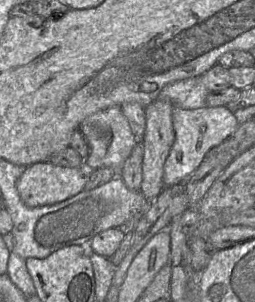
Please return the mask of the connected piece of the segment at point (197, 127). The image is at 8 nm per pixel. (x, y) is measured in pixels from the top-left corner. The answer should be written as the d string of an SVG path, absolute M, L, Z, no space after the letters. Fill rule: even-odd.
M173 106L172 121L175 140L164 164L163 183L165 187L184 183L200 166L207 152L232 135L239 125L234 114L225 106L195 110Z

